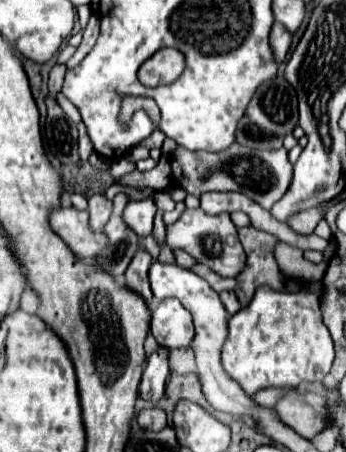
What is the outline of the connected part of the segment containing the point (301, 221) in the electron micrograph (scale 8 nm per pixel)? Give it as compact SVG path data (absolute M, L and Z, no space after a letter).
M309 209L309 211L301 211L297 215L293 215L287 225L291 225L291 229L295 229L297 233L303 233L303 235L309 235L313 233L315 225L325 217L325 211L323 209Z

